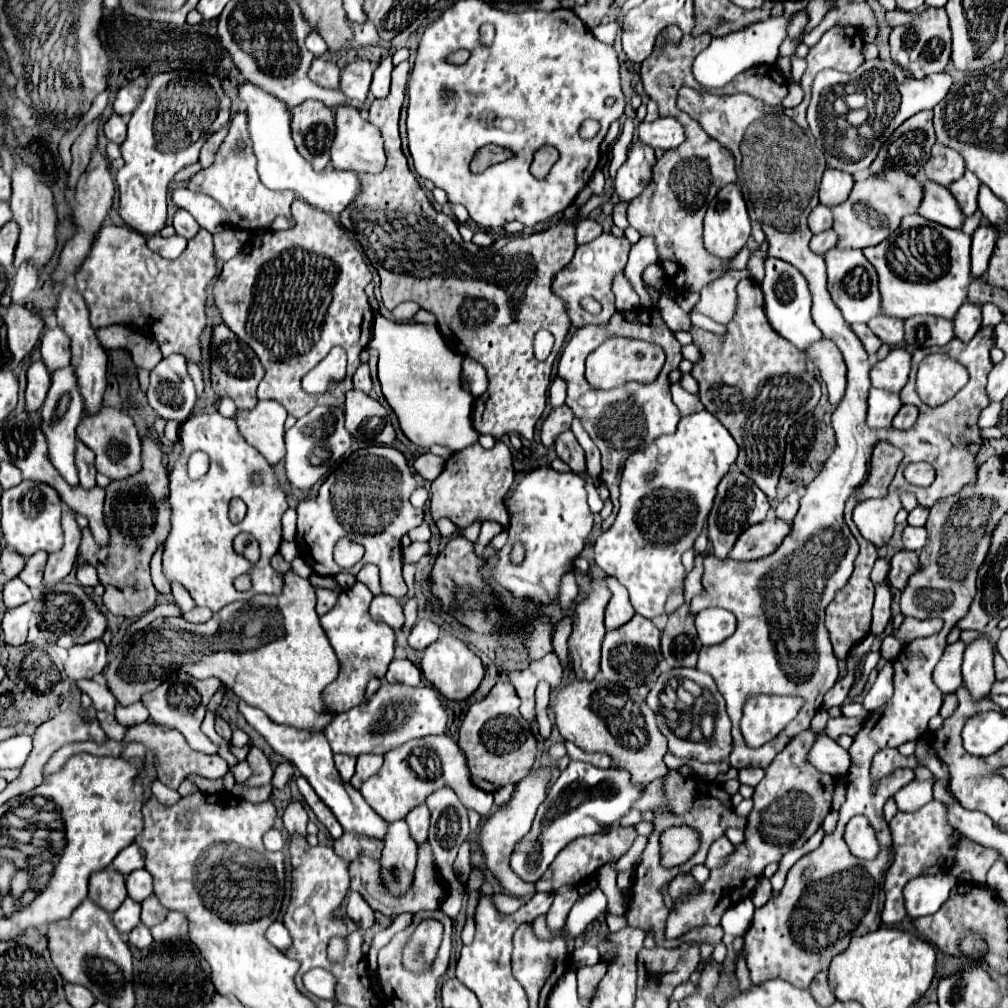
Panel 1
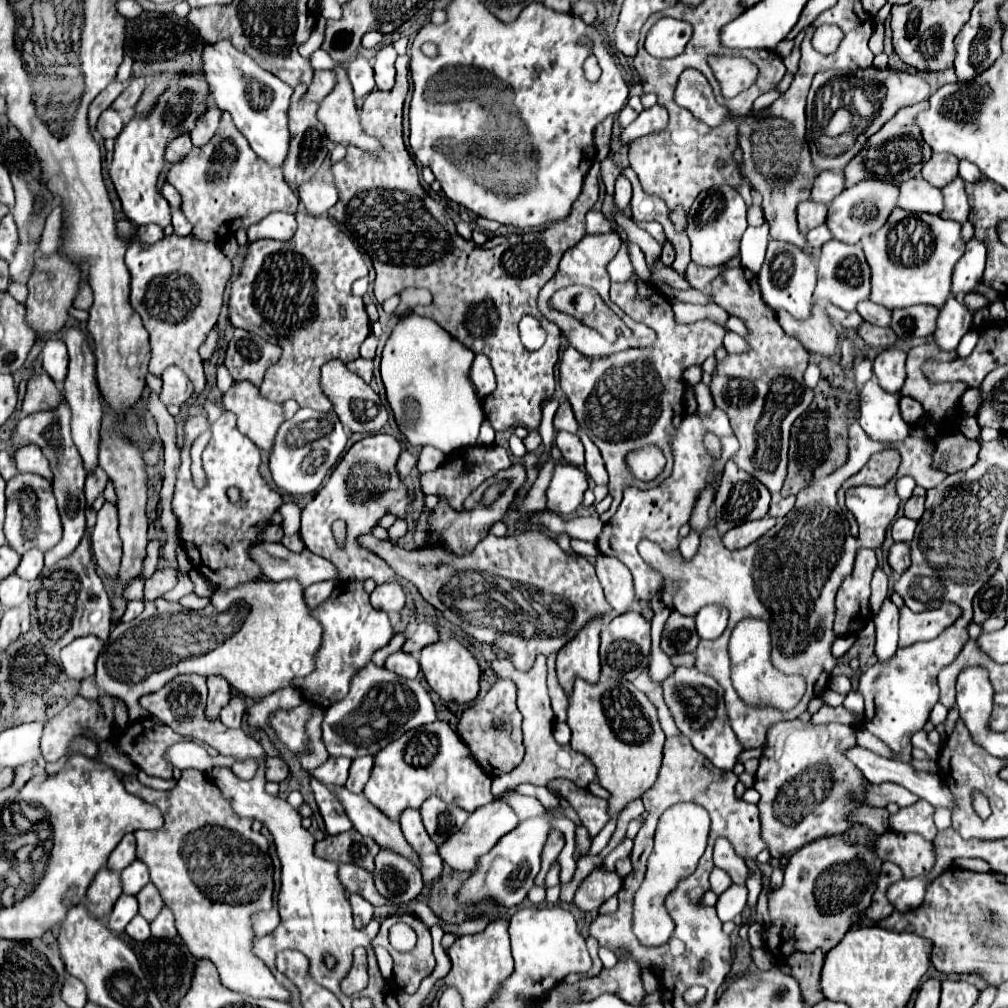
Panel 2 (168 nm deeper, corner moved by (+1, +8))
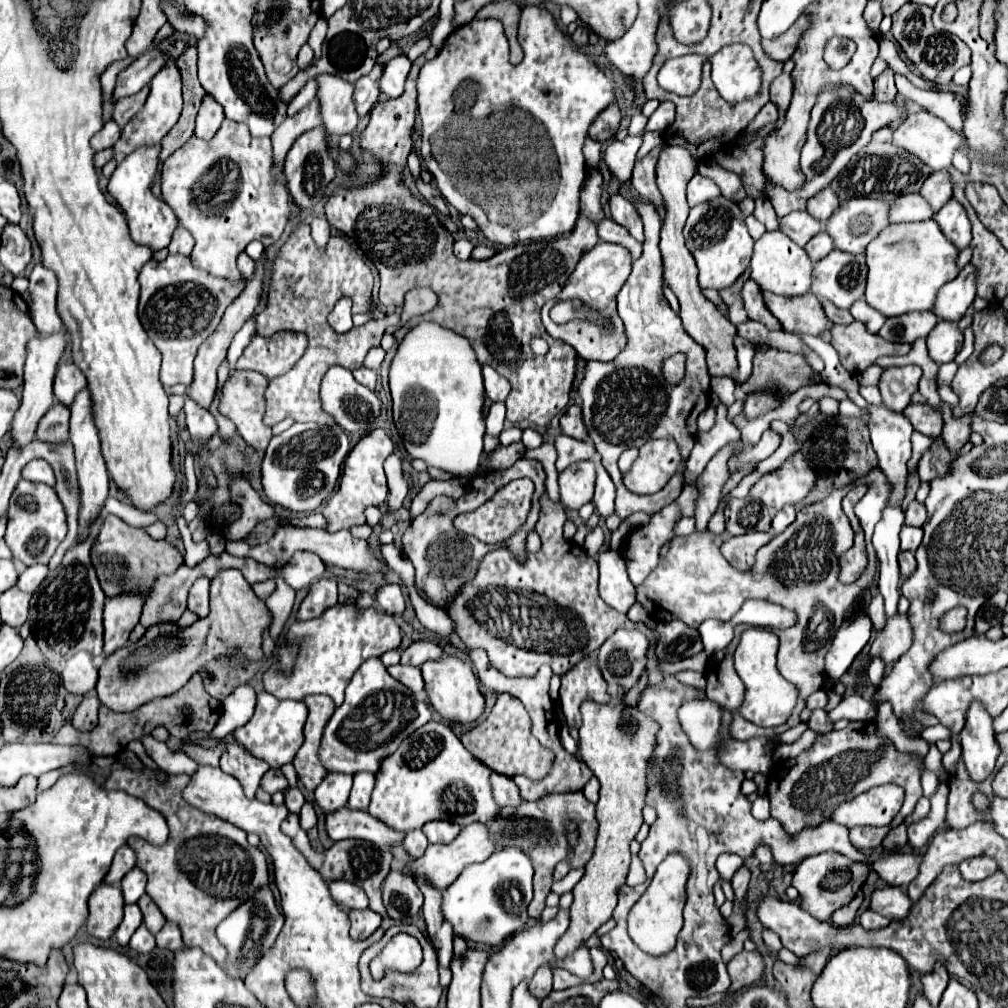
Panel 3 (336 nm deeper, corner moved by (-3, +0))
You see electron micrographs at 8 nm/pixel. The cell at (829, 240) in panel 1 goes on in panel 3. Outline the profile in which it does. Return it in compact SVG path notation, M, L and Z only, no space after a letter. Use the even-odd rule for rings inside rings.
M826 232L816 234L808 244L806 244L806 252L810 252L810 258L814 258L816 262L822 260L824 256L830 254L830 250L834 250L834 242Z

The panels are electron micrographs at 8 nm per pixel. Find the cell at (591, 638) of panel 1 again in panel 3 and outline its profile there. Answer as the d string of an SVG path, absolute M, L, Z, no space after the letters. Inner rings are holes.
M594 656L580 660L574 668L562 674L560 706L570 726L580 726L580 704L586 698L596 702L610 702L606 680L602 678Z

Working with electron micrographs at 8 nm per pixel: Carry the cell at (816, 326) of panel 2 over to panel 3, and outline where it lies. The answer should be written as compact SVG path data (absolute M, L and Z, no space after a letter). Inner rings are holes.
M764 292L764 300L766 308L780 320L784 332L822 336L828 328L824 308L814 294L798 296L798 300L786 300L772 292Z

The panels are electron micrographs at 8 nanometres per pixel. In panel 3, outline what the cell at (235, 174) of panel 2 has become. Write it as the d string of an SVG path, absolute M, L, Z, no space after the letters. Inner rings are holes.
M224 120L220 130L210 142L198 140L192 136L178 152L174 152L162 164L162 200L170 204L176 212L178 222L194 236L196 244L192 250L192 264L202 268L214 276L222 276L228 280L240 280L240 272L236 268L238 254L252 240L262 240L265 247L277 242L284 232L292 216L294 202L286 188L286 178L274 176L274 154L270 146L270 138L254 140L246 128L246 124L238 124L232 120Z

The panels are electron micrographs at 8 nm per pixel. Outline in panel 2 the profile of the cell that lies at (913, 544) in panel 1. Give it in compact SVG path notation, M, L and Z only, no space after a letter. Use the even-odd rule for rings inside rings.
M898 518L892 526L892 538L894 542L910 542L916 530L916 522L910 518Z

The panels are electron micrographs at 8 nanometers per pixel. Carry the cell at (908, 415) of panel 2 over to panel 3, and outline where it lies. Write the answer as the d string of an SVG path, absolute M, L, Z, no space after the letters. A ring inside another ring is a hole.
M910 404L904 410L904 416L908 416L912 426L926 436L938 438L942 432L942 416L928 404Z

